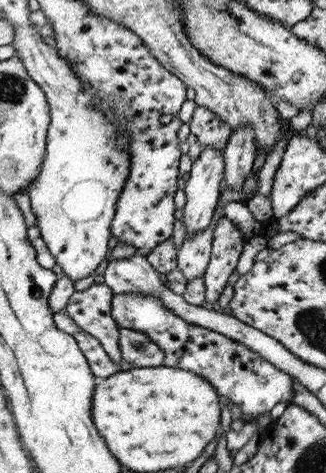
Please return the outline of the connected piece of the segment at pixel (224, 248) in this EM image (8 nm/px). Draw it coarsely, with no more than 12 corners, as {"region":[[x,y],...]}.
{"region":[[225,217],[216,221],[202,275],[211,305],[236,269],[247,239]]}

